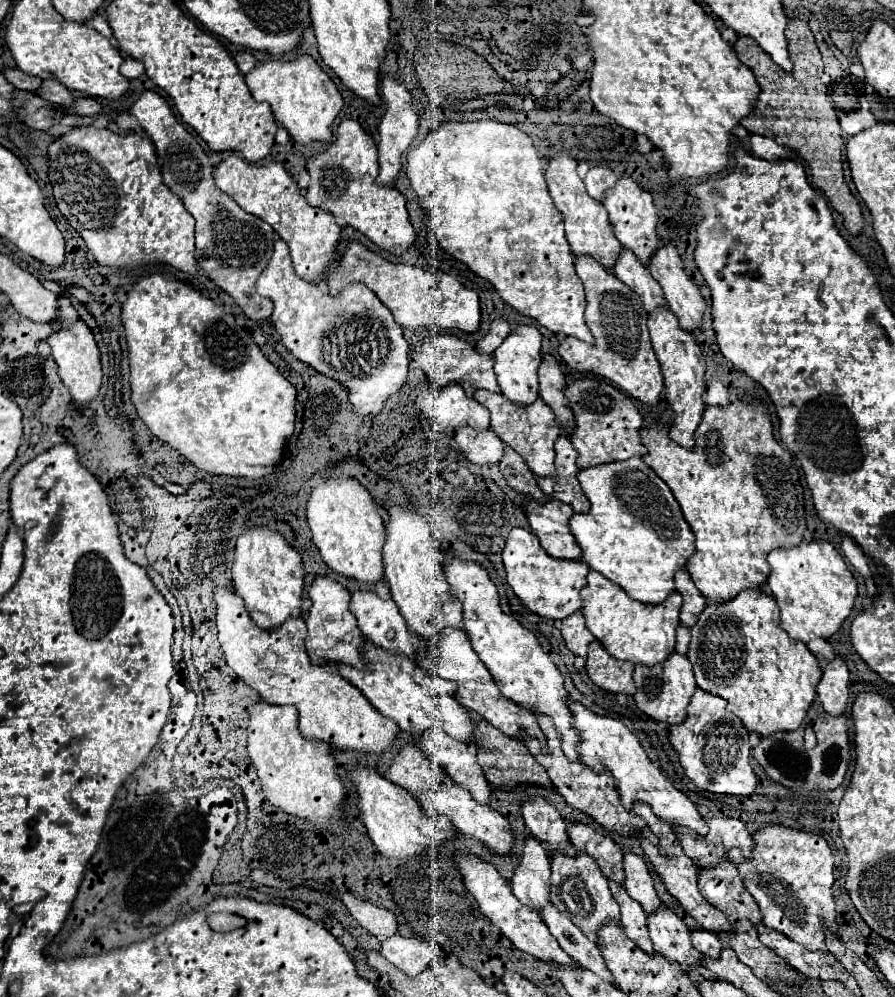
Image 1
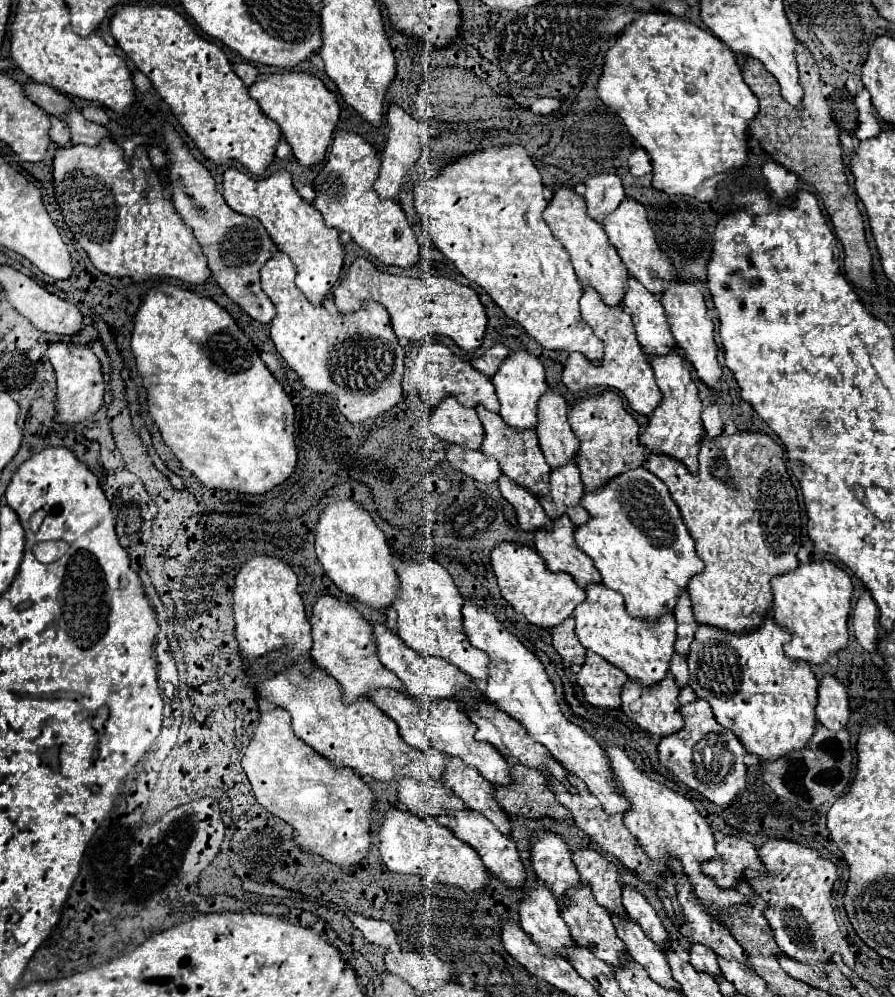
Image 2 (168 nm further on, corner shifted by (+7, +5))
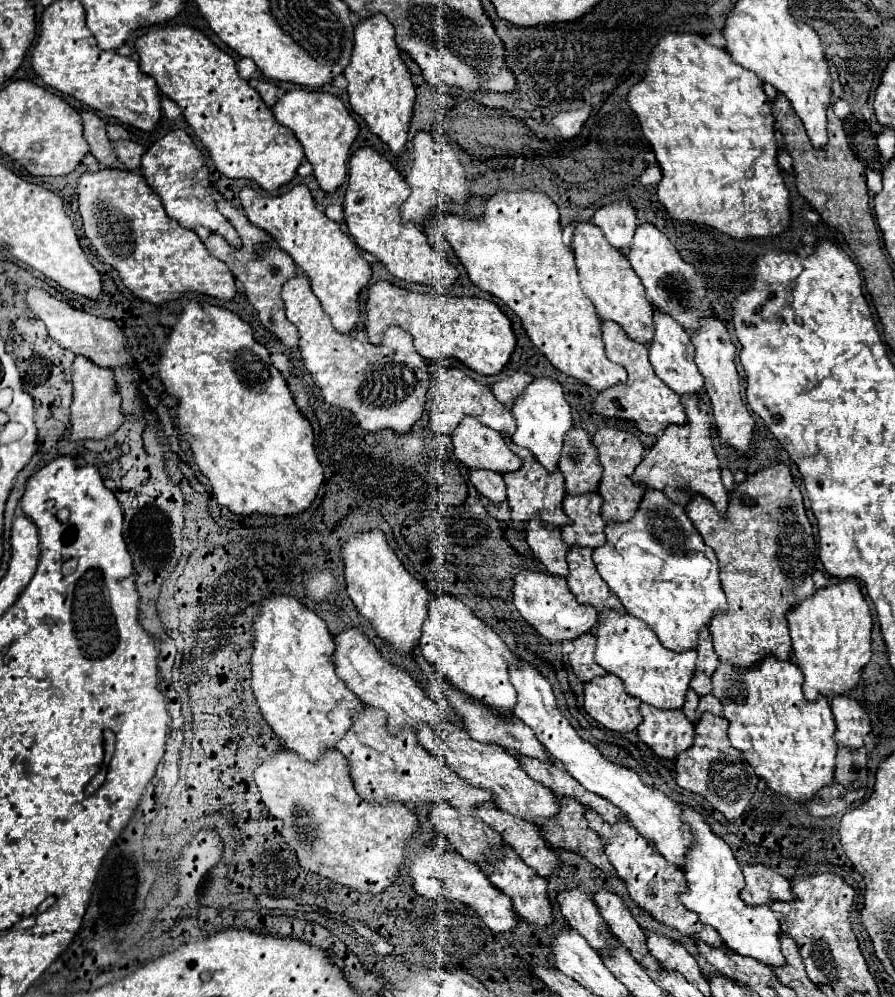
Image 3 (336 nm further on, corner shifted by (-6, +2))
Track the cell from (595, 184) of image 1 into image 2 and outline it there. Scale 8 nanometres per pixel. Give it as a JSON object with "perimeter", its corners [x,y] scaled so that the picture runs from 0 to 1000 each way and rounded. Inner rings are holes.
{"perimeter":[[[668,174],[659,178],[653,186],[655,186],[653,200],[657,206],[657,216],[666,222],[673,222],[675,216],[684,214],[699,198],[695,192],[695,182],[686,174]]]}

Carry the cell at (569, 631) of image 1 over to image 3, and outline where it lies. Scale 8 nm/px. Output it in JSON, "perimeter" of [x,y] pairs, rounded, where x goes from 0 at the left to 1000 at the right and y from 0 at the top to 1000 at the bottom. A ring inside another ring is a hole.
{"perimeter":[[[651,636],[640,642],[642,652],[636,656],[636,666],[642,678],[649,684],[660,684],[667,678],[676,678],[678,674],[665,664],[665,638]]]}

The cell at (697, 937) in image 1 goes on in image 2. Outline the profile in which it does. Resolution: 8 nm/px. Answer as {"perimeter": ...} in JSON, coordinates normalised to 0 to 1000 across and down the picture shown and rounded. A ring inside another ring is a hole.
{"perimeter":[[[773,946],[773,950],[771,950],[771,964],[773,964],[773,968],[780,974],[789,974],[793,978],[804,978],[800,956],[796,956],[796,952],[791,952],[789,948]]]}

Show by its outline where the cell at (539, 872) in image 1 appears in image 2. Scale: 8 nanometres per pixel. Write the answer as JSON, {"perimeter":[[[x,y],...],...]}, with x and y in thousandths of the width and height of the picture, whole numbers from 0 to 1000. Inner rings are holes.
{"perimeter":[[[599,884],[581,904],[581,928],[599,944],[599,948],[612,956],[632,960],[632,952],[641,948],[635,928],[626,920],[621,900],[617,900],[603,884]]]}

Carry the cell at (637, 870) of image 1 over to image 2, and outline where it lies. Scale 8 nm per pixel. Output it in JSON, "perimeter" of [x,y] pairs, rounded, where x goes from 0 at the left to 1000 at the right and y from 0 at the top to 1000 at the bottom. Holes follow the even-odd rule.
{"perimeter":[[[699,888],[697,896],[695,896],[695,908],[697,908],[699,916],[708,924],[713,924],[713,928],[720,932],[720,936],[724,936],[724,940],[731,946],[735,946],[740,952],[746,950],[746,936],[744,936],[740,924],[735,922],[731,910],[724,906],[724,902],[715,894]]]}

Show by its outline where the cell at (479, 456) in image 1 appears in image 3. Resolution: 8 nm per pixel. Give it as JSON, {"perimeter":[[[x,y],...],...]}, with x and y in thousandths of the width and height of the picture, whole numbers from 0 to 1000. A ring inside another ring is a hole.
{"perimeter":[[[526,471],[526,485],[535,491],[535,495],[540,495],[542,499],[546,499],[553,506],[564,504],[564,499],[566,499],[562,477],[555,475],[555,473],[549,473],[549,471]]]}

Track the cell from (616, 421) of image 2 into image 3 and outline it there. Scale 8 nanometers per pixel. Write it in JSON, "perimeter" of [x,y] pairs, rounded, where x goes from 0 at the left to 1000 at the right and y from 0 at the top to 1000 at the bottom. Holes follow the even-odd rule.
{"perimeter":[[[680,421],[680,425],[685,427],[678,427],[678,425],[672,427],[667,435],[660,439],[663,447],[669,453],[669,463],[674,467],[674,479],[669,485],[669,495],[674,499],[672,520],[676,524],[698,524],[707,520],[707,514],[712,512],[712,506],[716,504],[716,497],[721,495],[716,487],[707,485],[707,473],[718,459],[718,445],[714,443],[712,435],[705,429],[701,429],[696,423]]]}

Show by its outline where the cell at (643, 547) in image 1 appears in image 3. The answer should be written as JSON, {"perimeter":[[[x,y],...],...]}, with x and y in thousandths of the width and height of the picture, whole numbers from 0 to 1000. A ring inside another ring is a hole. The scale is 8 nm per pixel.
{"perimeter":[[[723,491],[712,516],[698,526],[680,524],[676,528],[678,544],[672,550],[663,552],[663,564],[667,566],[667,574],[674,584],[680,588],[685,596],[689,596],[692,604],[698,608],[701,616],[718,622],[736,640],[736,644],[752,652],[777,652],[783,630],[792,628],[797,618],[808,616],[812,612],[810,596],[803,584],[803,564],[799,554],[783,542],[781,534],[774,530],[768,516],[739,497],[734,491]]]}

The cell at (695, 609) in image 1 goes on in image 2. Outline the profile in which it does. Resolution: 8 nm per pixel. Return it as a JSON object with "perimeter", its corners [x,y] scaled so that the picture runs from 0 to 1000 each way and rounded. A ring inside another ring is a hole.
{"perimeter":[[[760,595],[758,599],[758,605],[755,605],[755,611],[753,611],[753,617],[755,617],[755,625],[758,625],[758,631],[755,631],[755,653],[762,655],[762,657],[769,657],[769,649],[775,641],[775,633],[780,629],[778,621],[775,621],[775,615],[773,615],[773,605],[771,605],[771,599],[769,595]]]}

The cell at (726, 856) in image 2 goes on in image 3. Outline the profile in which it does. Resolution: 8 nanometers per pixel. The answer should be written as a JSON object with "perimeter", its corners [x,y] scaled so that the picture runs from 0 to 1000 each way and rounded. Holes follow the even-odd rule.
{"perimeter":[[[835,867],[830,869],[830,879],[832,879],[832,891],[828,893],[828,903],[837,909],[888,903],[882,885],[857,869]]]}

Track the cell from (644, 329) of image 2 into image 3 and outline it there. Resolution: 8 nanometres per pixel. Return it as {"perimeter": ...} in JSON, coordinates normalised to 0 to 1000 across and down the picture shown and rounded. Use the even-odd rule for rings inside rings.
{"perimeter":[[[730,311],[730,323],[732,323],[732,337],[725,347],[725,361],[727,361],[727,367],[732,369],[732,375],[754,395],[781,399],[785,395],[785,377],[781,375],[777,361],[774,361],[777,349],[770,339],[770,333],[765,329],[761,329],[761,325],[756,325],[752,319],[747,319],[745,315],[734,313],[734,311]]]}

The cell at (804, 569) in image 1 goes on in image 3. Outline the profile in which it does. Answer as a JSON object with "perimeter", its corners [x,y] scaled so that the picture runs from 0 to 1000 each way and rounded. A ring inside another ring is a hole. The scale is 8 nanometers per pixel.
{"perimeter":[[[940,582],[913,592],[879,618],[886,658],[897,672],[897,694],[904,704],[915,698],[946,696],[960,688],[960,674],[973,662],[973,610],[955,582]]]}

